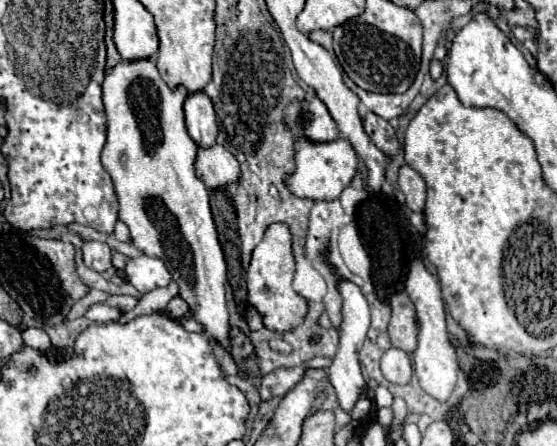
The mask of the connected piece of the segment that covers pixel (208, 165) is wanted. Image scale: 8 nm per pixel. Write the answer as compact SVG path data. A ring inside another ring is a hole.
M214 145L212 149L198 149L196 173L210 191L216 191L218 187L224 189L226 185L236 183L242 175L240 163L220 145Z

